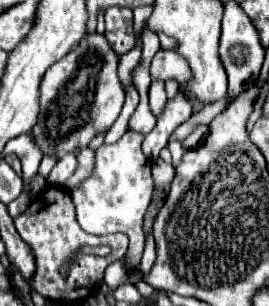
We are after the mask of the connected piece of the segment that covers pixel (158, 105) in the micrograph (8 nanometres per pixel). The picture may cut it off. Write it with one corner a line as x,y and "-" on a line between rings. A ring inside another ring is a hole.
152,81
152,85
150,85
150,111
154,113
154,117
158,117
164,107
166,107
164,83
162,81

